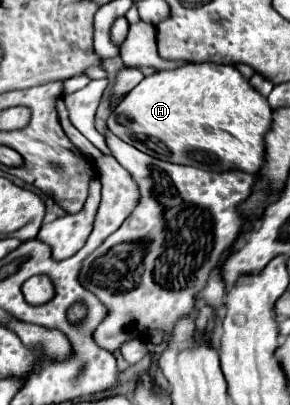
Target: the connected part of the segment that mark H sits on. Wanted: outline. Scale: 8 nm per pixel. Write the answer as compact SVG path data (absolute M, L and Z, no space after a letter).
M186 63L170 71L156 71L144 77L110 113L108 129L122 141L134 145L146 155L170 163L192 165L214 173L244 171L256 173L264 163L264 135L270 129L272 109L256 89L240 75L234 65Z

